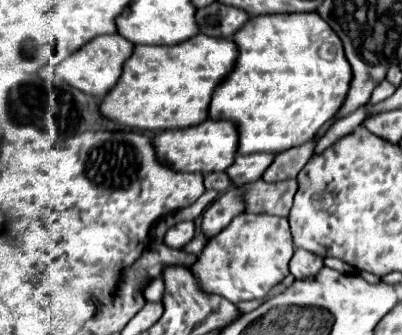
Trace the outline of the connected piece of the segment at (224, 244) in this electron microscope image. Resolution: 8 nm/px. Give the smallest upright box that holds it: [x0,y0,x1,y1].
[192,214,294,304]

